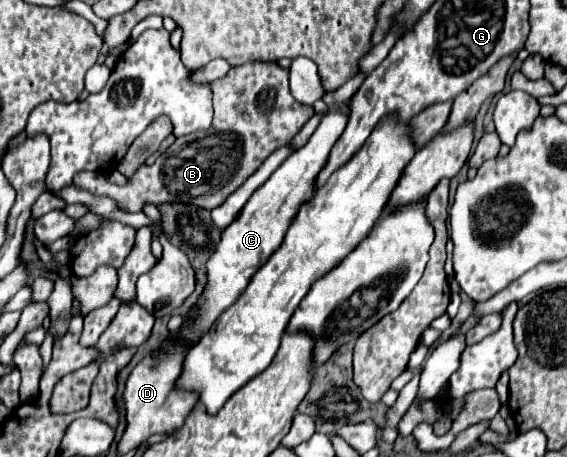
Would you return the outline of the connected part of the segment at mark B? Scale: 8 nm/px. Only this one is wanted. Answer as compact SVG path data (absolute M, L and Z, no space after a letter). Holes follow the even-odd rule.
M245 63L241 67L231 67L225 77L211 83L211 91L215 107L213 125L199 135L195 133L193 141L191 135L177 137L151 167L141 165L121 187L89 171L75 175L73 183L93 195L111 197L117 207L127 213L141 211L145 203L161 205L173 201L213 211L225 203L277 147L285 147L313 117L313 107L293 99L289 93L289 71L281 69L277 63ZM197 139L203 145L197 143Z

